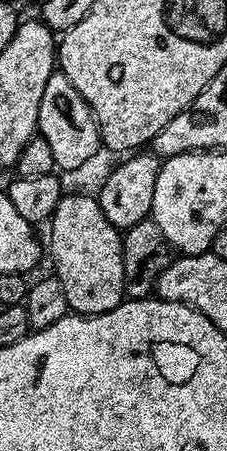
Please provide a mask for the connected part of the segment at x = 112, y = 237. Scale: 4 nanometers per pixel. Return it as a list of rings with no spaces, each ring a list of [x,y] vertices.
[[[69,193],[62,194],[61,200],[57,202],[57,207],[51,212],[51,219],[53,224],[49,227],[49,243],[47,239],[47,251],[53,254],[53,263],[57,266],[55,277],[63,285],[63,293],[67,293],[67,301],[70,308],[78,315],[98,315],[104,311],[110,311],[118,307],[126,298],[125,293],[125,252],[123,250],[123,235],[118,228],[112,227],[107,221],[107,217],[101,211],[101,204],[96,198],[93,199],[89,195],[69,195]]]

